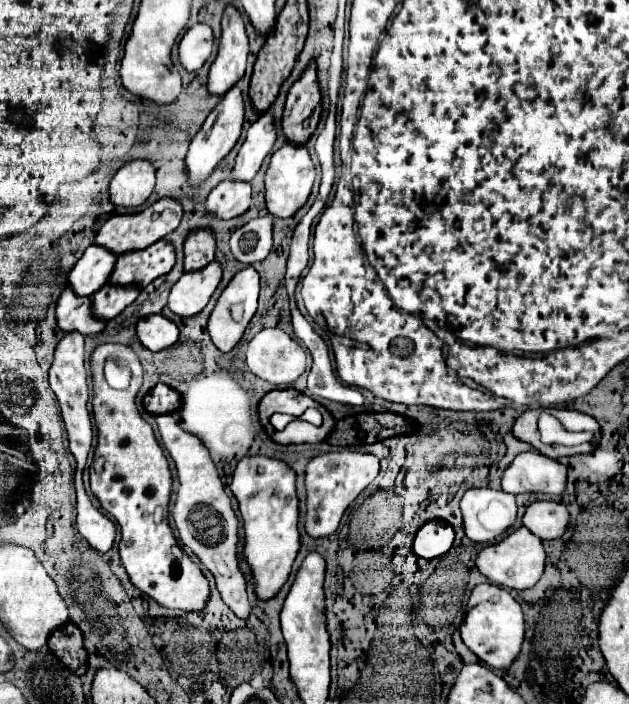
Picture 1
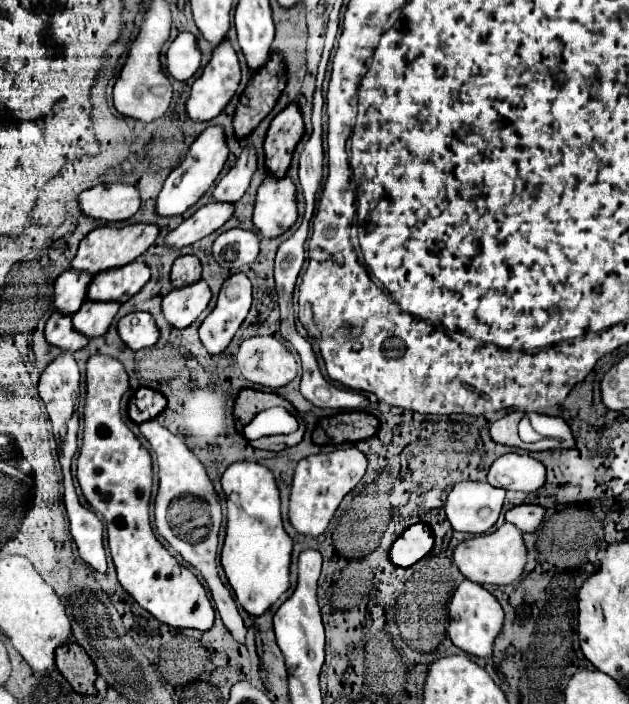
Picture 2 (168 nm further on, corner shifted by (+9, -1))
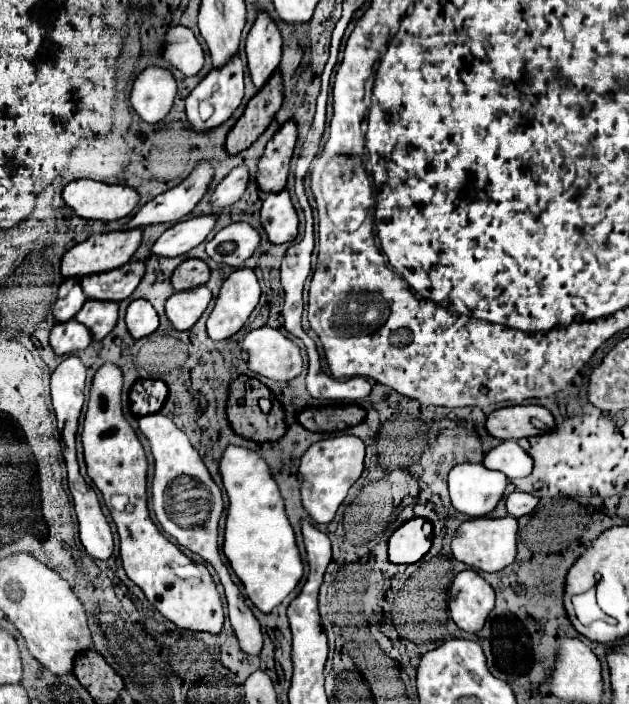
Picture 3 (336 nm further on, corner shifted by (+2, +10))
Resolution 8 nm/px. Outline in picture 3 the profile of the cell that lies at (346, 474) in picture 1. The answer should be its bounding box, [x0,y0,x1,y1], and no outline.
[298,435,365,523]

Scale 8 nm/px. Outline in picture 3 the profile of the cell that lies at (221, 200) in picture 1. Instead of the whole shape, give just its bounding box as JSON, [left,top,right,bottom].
[151,215,215,257]

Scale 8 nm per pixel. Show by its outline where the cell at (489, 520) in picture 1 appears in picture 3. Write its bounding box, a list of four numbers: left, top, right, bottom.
[449,463,507,517]

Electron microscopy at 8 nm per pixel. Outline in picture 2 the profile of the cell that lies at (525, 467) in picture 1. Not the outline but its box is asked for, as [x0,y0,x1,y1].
[488,454,546,492]

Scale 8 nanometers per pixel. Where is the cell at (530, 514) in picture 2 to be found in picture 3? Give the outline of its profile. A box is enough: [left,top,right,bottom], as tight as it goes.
[505,493,539,519]

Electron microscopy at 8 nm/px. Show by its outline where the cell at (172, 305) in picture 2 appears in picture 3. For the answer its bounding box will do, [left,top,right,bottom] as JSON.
[165,285,211,331]

